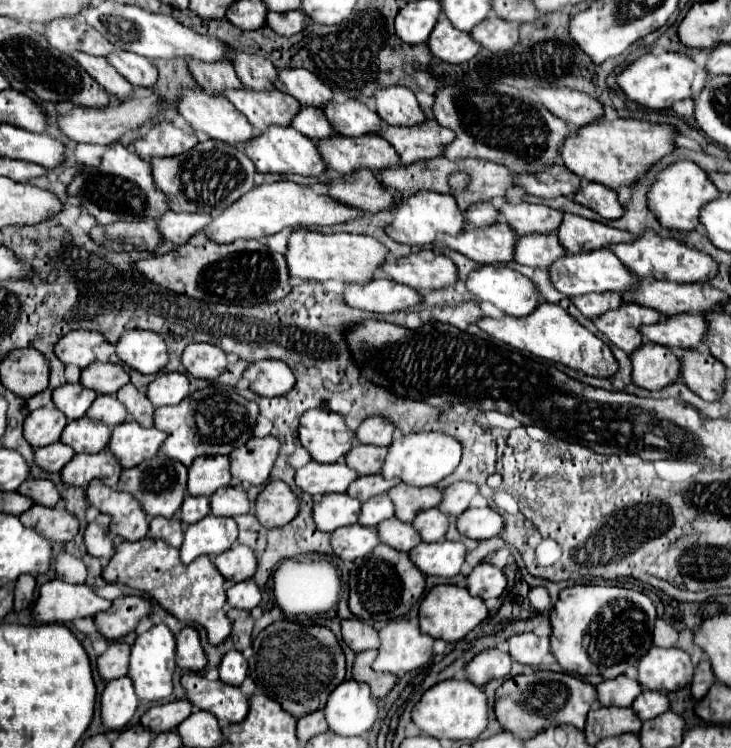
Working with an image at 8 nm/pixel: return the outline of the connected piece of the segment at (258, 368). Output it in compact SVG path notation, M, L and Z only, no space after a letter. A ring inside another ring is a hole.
M261 360L251 364L245 374L251 390L259 396L285 396L295 386L295 376L281 360Z

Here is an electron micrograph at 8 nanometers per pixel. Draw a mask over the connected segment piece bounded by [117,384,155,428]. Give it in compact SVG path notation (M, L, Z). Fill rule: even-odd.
M125 384L119 392L117 392L117 398L127 406L131 418L135 422L139 422L141 426L145 428L151 428L153 426L153 414L155 414L155 408L151 406L149 398L145 392L137 390L133 384Z

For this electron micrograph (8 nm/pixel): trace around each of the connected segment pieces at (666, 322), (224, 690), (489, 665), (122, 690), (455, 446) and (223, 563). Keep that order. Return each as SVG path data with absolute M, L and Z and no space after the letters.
M673 314L661 318L657 324L641 326L641 334L645 340L667 348L697 348L705 328L701 314Z
M197 672L183 674L181 684L187 690L187 700L197 708L215 714L221 724L241 722L249 712L249 696L245 696L239 686L229 686L221 680L209 682Z
M497 648L485 650L477 654L467 664L467 680L471 680L477 686L485 686L489 680L505 678L513 666L513 658L509 658L507 652L501 652Z
M129 676L111 680L101 696L103 724L109 726L111 730L121 730L133 718L137 706L139 698L133 690L133 682L129 682Z
M417 432L409 436L397 436L389 446L387 460L381 474L385 478L399 478L411 486L435 486L447 478L461 460L461 444L443 432Z
M235 544L215 558L215 566L217 570L221 570L227 586L231 586L253 578L253 574L257 572L257 556L253 554L253 550L249 550L249 546Z

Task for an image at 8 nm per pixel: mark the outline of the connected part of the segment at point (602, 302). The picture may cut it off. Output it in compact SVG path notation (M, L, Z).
M605 292L605 294L583 294L583 296L573 296L571 302L581 310L583 316L587 318L595 318L611 308L617 308L621 306L621 296L617 292Z

